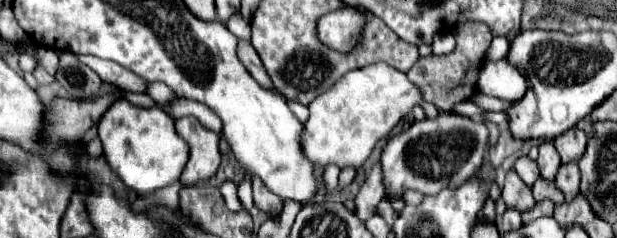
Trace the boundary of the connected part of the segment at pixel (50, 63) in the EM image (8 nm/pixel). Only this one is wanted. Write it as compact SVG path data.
M37 48L35 50L37 52L37 60L39 60L39 64L43 64L43 68L49 72L49 74L53 74L53 70L57 68L57 52L55 50L51 50L51 48Z

